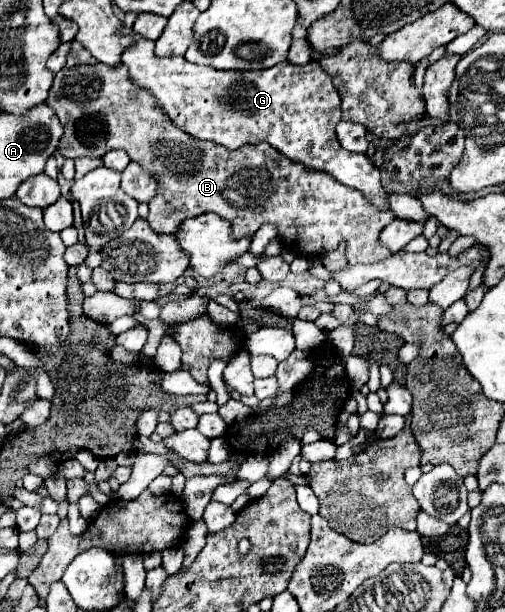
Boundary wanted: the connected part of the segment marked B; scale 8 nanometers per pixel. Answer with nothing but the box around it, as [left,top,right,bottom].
[46,41,396,265]

